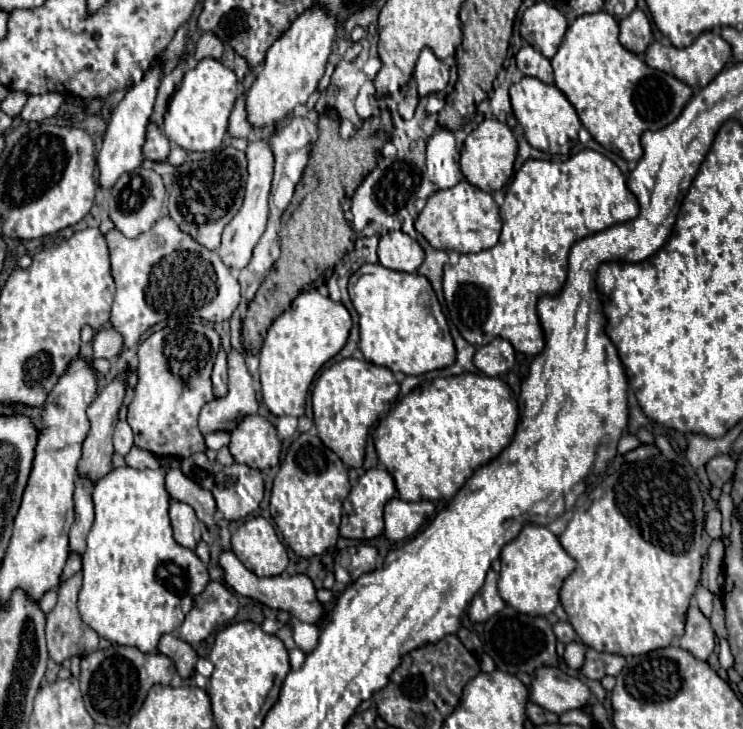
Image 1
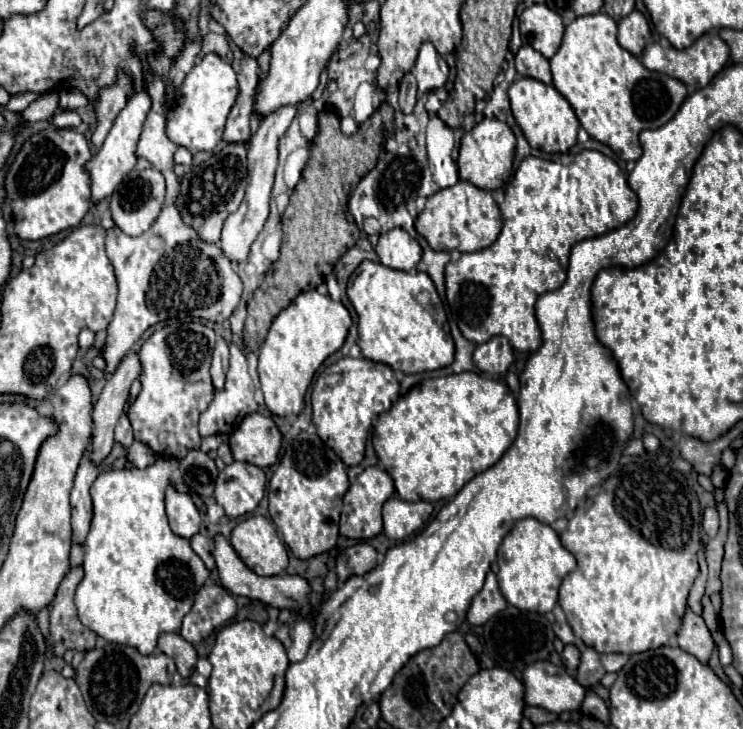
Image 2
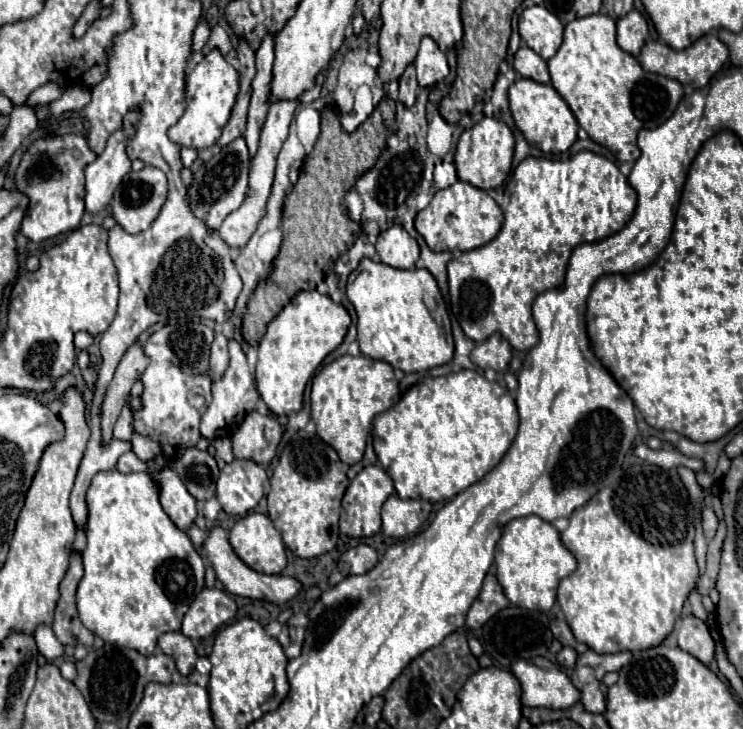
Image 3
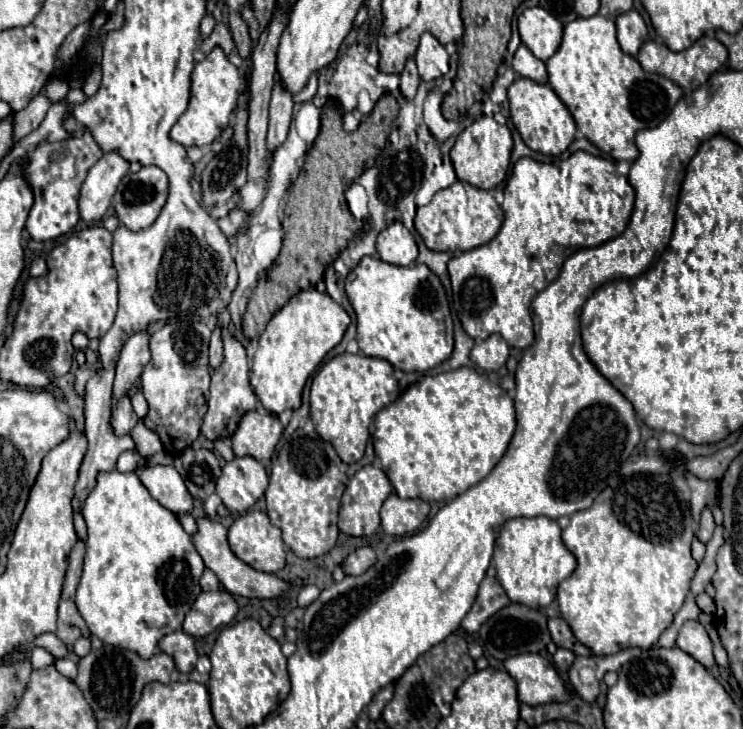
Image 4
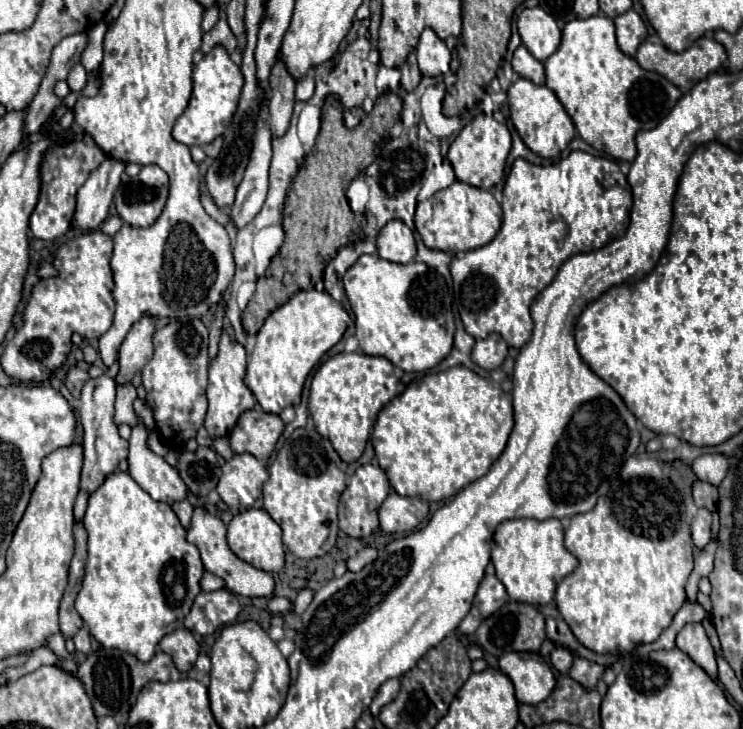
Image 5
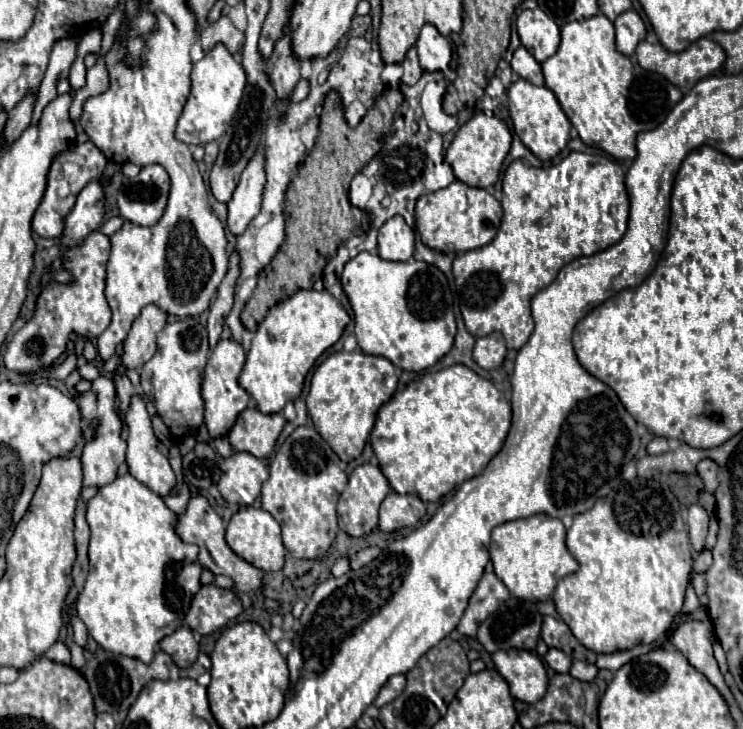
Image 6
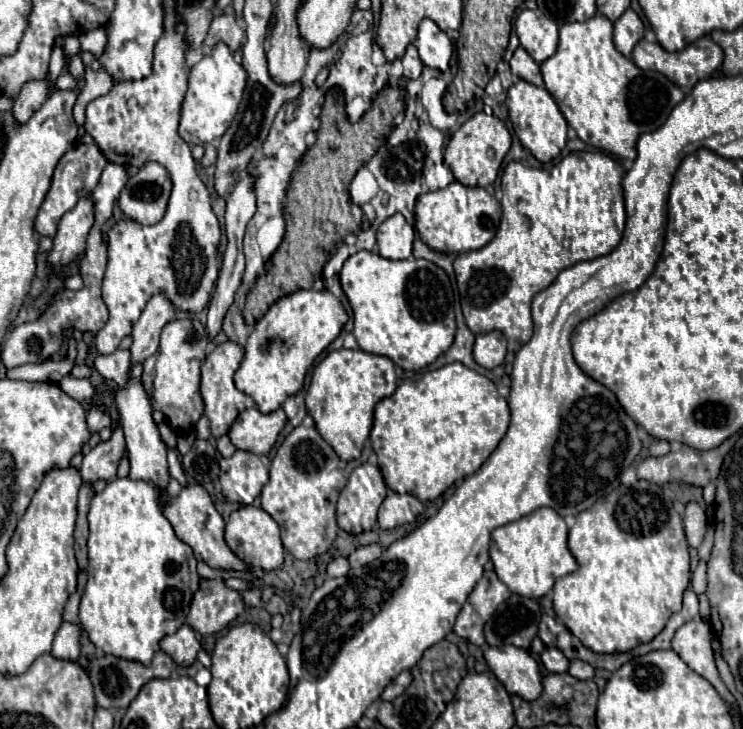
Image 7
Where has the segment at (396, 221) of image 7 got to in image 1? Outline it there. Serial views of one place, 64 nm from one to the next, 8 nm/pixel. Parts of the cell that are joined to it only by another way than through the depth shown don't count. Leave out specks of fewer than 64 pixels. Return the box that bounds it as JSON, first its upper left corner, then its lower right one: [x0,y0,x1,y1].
[378,232,424,272]

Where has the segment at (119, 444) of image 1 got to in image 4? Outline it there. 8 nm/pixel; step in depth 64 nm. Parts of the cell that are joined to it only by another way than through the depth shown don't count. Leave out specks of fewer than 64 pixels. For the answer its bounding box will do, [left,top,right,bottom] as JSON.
[112,396,138,436]

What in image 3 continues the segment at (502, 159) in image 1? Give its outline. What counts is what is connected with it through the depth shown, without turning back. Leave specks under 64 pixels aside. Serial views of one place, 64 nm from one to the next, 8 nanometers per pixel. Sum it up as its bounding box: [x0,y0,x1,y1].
[454,118,514,190]

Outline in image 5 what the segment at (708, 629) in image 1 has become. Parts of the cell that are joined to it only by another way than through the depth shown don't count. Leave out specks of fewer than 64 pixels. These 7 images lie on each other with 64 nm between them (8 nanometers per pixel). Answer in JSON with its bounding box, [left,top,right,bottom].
[676,624,716,680]

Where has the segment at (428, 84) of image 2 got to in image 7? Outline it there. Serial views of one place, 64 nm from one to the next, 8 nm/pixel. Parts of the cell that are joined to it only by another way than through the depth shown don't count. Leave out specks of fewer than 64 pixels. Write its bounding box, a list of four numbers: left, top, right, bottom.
[416,18,452,72]

